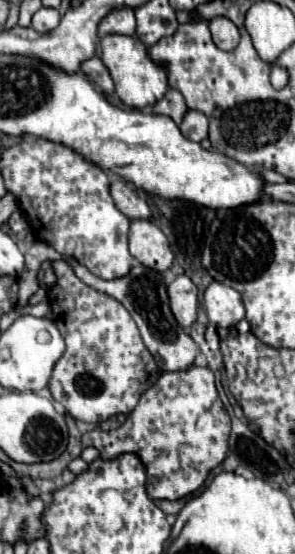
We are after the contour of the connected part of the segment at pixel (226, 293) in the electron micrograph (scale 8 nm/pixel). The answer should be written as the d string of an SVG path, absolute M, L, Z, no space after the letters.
M213 281L205 289L203 299L205 299L205 311L209 321L217 323L219 327L231 327L245 317L241 295L233 287Z

